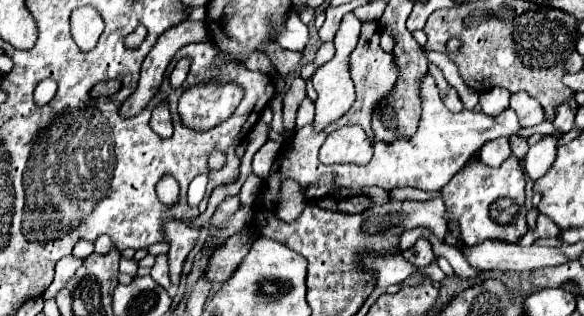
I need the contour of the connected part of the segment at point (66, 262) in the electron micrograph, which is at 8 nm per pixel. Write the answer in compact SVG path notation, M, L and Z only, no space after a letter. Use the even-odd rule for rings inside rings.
M72 254L70 256L64 256L58 264L56 264L56 276L54 276L54 282L48 286L48 290L44 292L44 298L54 298L62 288L64 284L72 278L74 270L78 270L78 266L82 264L80 258L74 258Z

